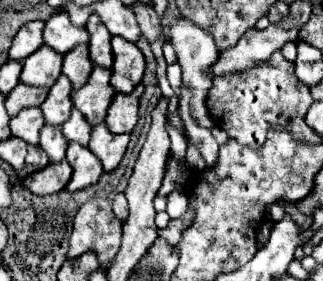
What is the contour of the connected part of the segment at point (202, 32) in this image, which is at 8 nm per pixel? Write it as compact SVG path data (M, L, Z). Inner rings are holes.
M174 18L170 22L170 44L174 46L176 50L176 56L178 56L178 62L182 66L182 80L192 88L194 96L190 100L190 112L192 112L192 118L204 126L204 128L212 128L214 122L210 120L210 114L208 114L208 108L206 108L206 94L210 90L210 84L212 84L212 78L206 74L210 70L210 66L218 60L218 46L216 46L216 40L214 36L206 30L206 28L200 28L196 26L192 20L188 18Z

